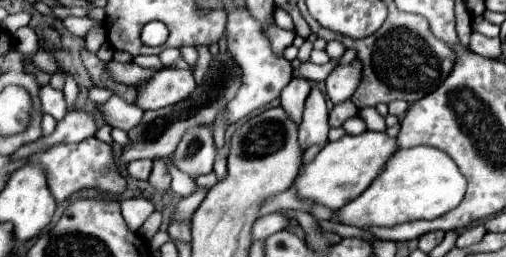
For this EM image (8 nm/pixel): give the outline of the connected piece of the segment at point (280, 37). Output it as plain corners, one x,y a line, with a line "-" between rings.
279,26
269,28
269,38
273,44
273,52
277,52
277,56
283,56
283,50
292,45
295,36
294,31
281,30

